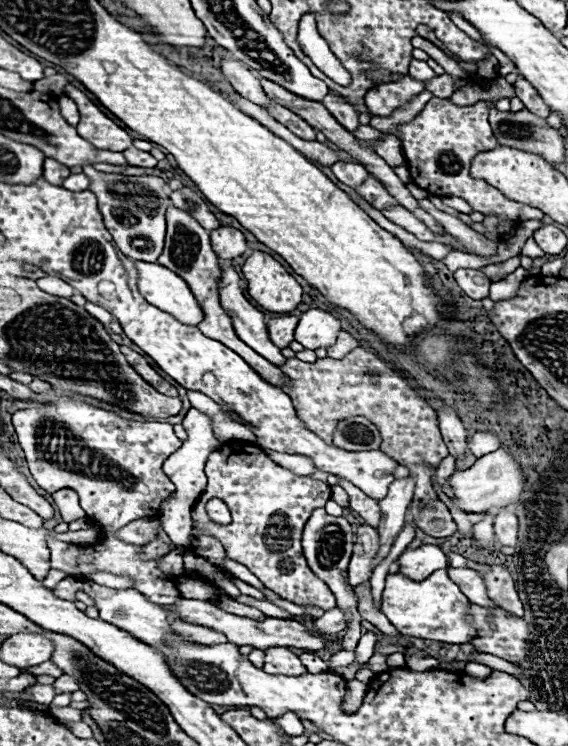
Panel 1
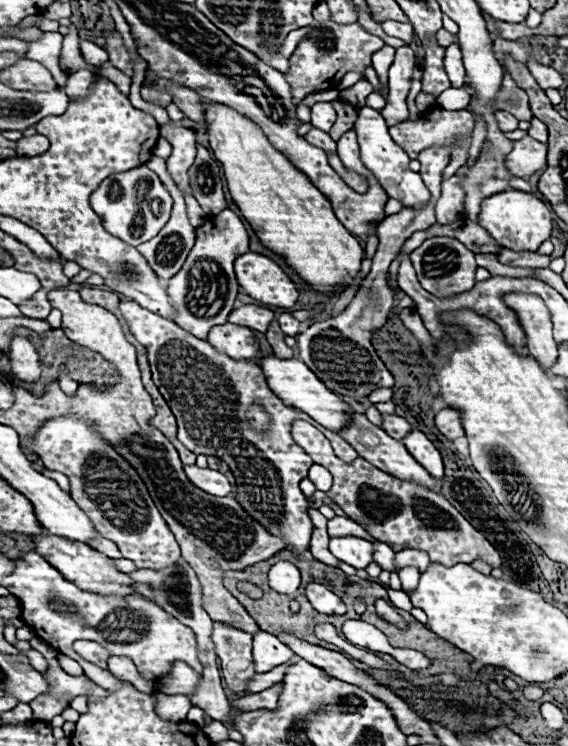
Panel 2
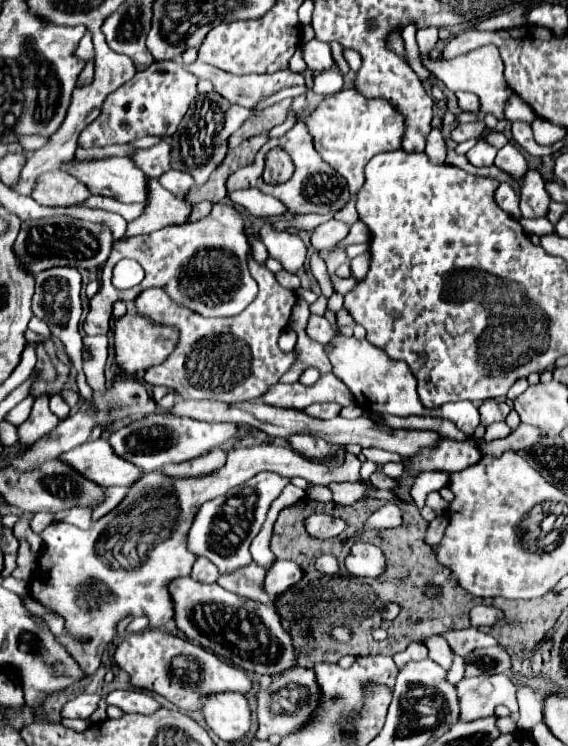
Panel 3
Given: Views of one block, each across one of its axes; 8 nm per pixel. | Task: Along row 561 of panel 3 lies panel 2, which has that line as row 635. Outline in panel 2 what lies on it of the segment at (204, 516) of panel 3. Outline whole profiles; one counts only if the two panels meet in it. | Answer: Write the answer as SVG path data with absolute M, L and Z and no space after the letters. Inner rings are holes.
M212 622L212 642L220 660L220 670L232 692L242 692L248 680L256 674L252 670L252 636L222 622Z

